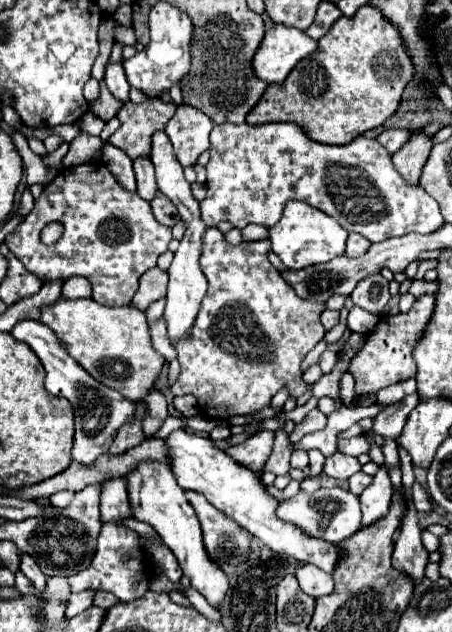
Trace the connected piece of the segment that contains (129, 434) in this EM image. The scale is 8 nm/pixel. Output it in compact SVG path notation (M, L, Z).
M134 401L134 403L136 403L136 415L132 421L128 421L128 423L124 423L124 427L120 427L116 439L112 441L112 445L108 449L112 455L124 453L124 451L128 451L128 449L132 449L144 441L142 419L146 415L146 403L144 401Z

